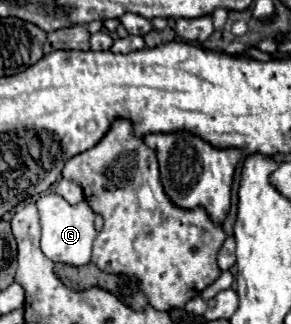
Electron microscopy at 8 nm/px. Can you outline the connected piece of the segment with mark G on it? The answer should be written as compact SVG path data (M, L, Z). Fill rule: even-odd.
M54 192L42 194L36 206L40 212L40 224L42 224L42 252L54 262L64 262L70 266L88 264L92 254L92 242L96 238L92 208L86 202L72 206Z

